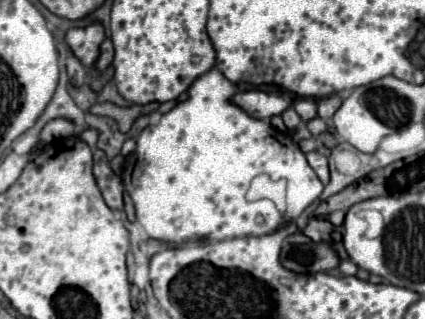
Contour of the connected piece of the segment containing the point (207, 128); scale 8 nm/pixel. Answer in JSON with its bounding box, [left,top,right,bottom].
[122,68,324,246]

